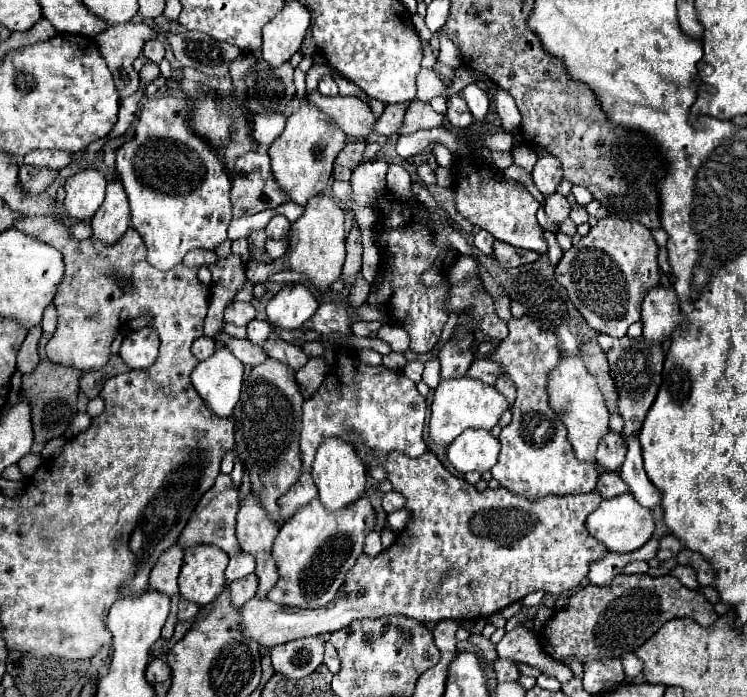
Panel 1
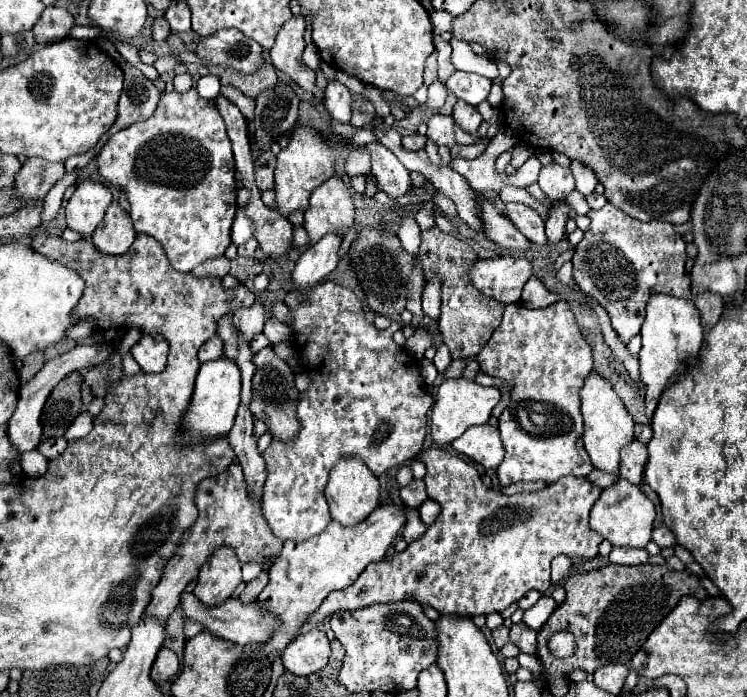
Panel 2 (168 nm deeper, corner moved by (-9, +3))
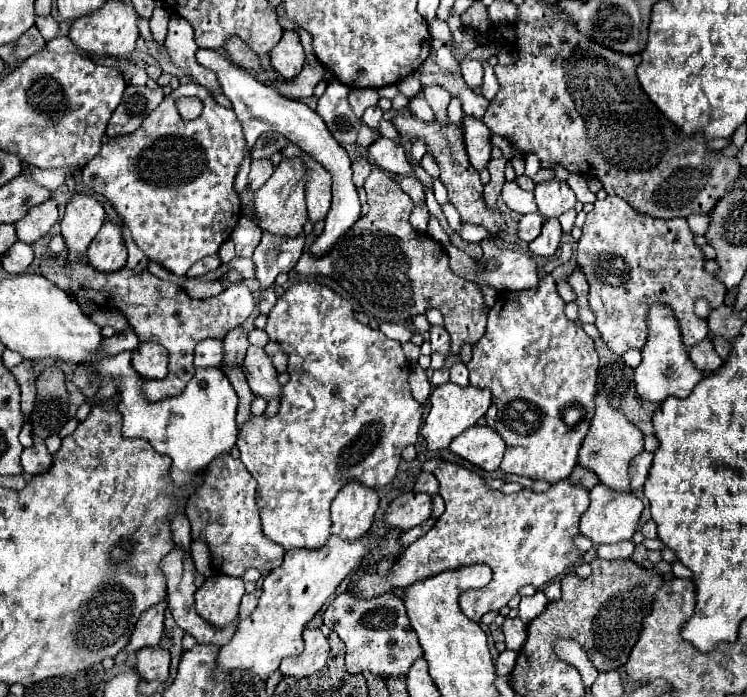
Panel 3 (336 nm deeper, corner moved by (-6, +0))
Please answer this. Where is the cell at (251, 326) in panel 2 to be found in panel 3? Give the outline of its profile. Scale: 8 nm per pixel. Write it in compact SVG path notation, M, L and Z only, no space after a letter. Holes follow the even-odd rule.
M242 326L230 330L230 334L222 340L224 344L224 360L222 360L222 366L240 366L244 354L246 354L246 348L250 346L248 338L246 338L246 330Z

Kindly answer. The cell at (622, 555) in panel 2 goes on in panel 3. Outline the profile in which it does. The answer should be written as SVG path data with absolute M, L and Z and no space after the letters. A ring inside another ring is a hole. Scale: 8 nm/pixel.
M624 540L624 542L616 542L616 544L602 544L602 546L598 546L598 558L604 558L604 560L630 558L632 552L634 552L634 542L632 542L632 540Z

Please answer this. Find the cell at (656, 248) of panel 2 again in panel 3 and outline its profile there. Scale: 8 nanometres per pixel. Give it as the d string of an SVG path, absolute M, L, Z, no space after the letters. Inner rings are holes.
M606 196L594 202L594 210L586 214L576 256L590 284L588 306L596 316L602 340L620 356L632 348L644 348L648 338L646 318L652 304L660 302L672 308L688 352L710 334L706 320L694 314L696 300L706 298L710 306L724 304L726 286L704 270L706 258L694 244L686 218L658 220L644 216L620 196Z

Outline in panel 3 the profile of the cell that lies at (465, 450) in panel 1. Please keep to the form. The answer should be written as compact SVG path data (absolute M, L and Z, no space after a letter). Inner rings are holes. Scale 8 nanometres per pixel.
M472 426L450 442L450 452L484 470L496 470L500 466L504 448L504 440L488 426Z

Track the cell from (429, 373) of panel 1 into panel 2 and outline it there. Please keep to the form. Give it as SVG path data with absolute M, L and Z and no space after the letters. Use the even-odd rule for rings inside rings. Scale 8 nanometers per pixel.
M439 345L439 347L437 347L437 355L435 355L435 359L433 359L433 365L437 367L439 373L445 373L445 369L449 367L449 363L451 363L451 353L449 353L449 349L447 349L445 345Z

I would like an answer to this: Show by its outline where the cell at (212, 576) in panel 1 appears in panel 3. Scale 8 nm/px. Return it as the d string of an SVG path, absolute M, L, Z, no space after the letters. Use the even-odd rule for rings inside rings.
M216 574L208 578L196 592L196 612L216 628L236 622L244 582L234 576Z

